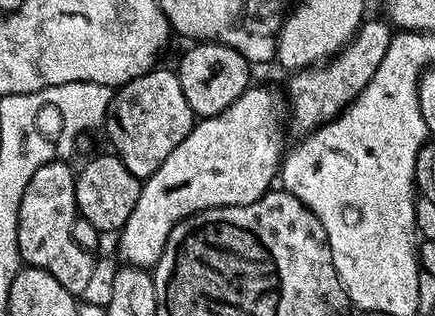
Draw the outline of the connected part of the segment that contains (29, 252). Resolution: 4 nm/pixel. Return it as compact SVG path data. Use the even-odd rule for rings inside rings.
M65 160L44 163L28 179L24 195L20 199L16 243L18 255L23 266L43 269L64 287L64 291L81 295L94 281L94 261L91 250L80 247L72 239L74 218L78 216L76 203L75 170L69 169Z

